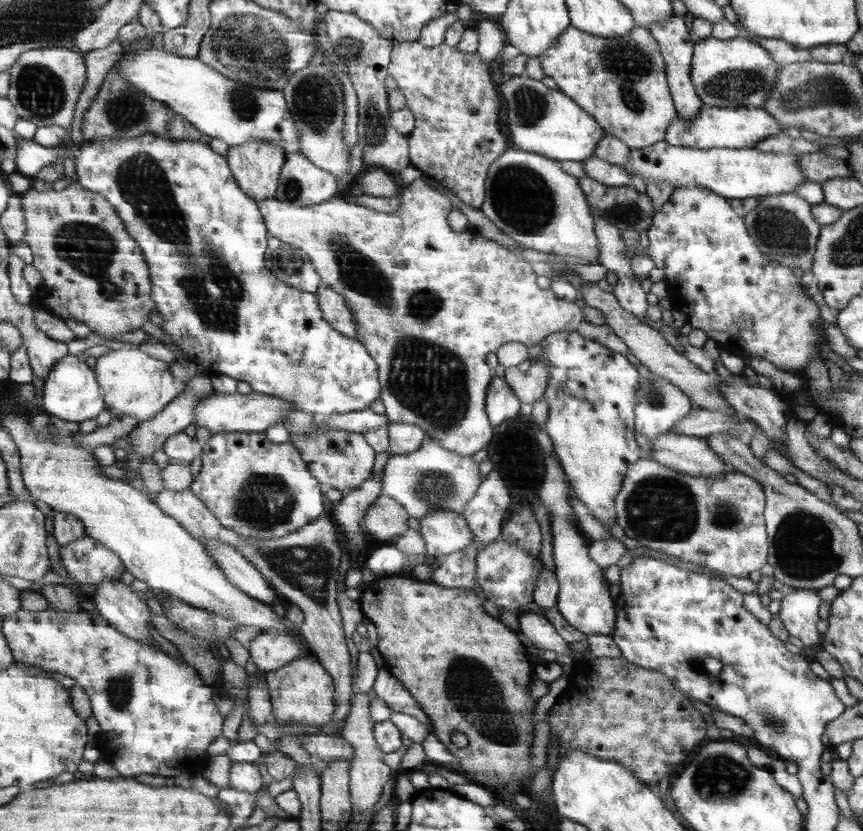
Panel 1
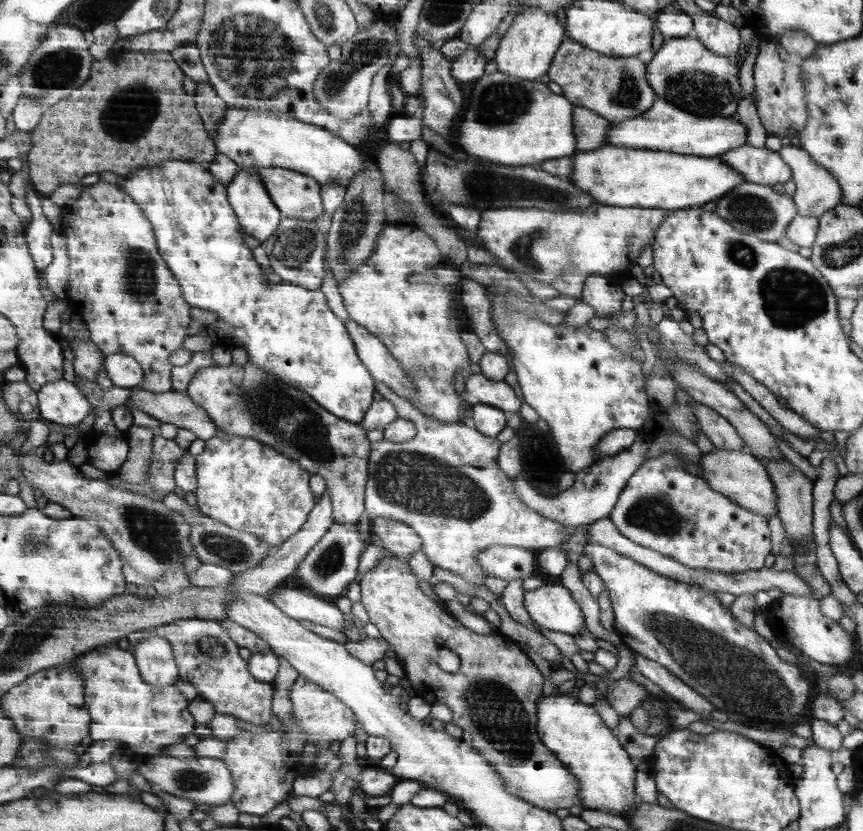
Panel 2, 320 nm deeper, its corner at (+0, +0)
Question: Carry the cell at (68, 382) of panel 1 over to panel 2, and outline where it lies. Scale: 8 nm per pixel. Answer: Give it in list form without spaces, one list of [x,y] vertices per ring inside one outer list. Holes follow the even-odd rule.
[[[74,381],[48,382],[38,393],[42,418],[61,426],[81,424],[94,411]]]

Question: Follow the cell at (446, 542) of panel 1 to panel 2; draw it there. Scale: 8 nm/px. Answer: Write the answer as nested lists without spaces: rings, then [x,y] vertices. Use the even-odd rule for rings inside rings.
[[[491,545],[476,554],[484,576],[501,578],[505,582],[520,580],[535,575],[535,558],[531,549],[520,547]]]

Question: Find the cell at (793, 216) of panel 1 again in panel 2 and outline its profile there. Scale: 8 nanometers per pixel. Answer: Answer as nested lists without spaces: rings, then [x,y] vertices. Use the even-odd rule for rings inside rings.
[[[741,181],[733,189],[716,198],[715,209],[712,213],[723,218],[737,231],[754,235],[758,239],[764,239],[765,242],[774,243],[785,236],[789,221],[797,215],[796,205],[791,197],[775,193],[770,186],[745,181]]]

